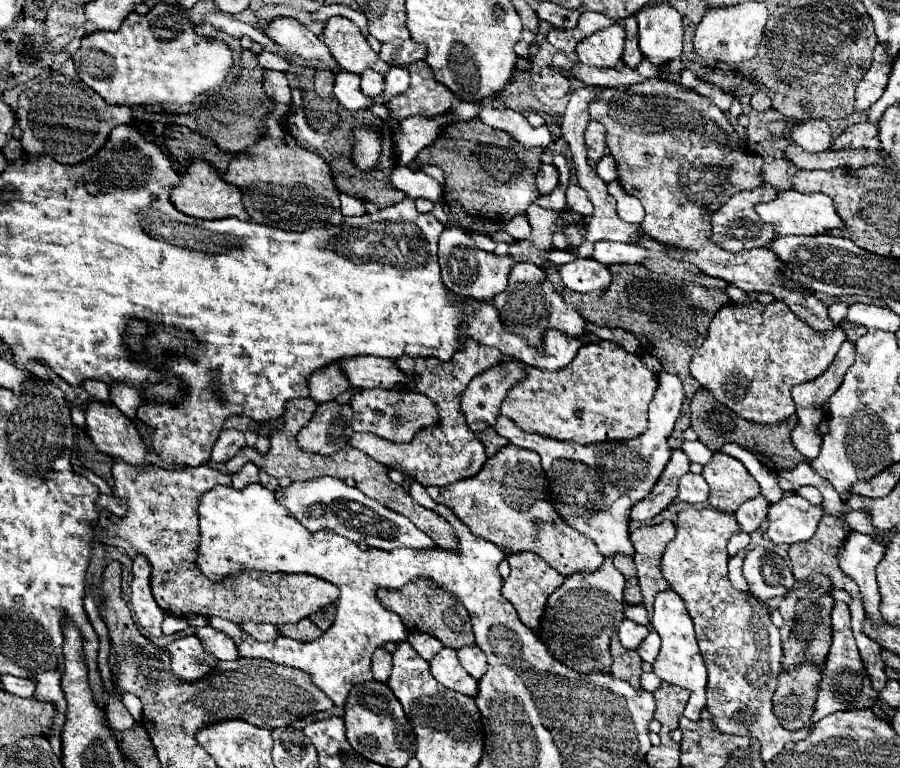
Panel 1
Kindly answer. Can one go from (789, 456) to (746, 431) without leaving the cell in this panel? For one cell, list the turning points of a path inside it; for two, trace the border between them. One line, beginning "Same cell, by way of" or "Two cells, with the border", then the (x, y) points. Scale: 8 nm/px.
Same cell, by way of (767, 442)

